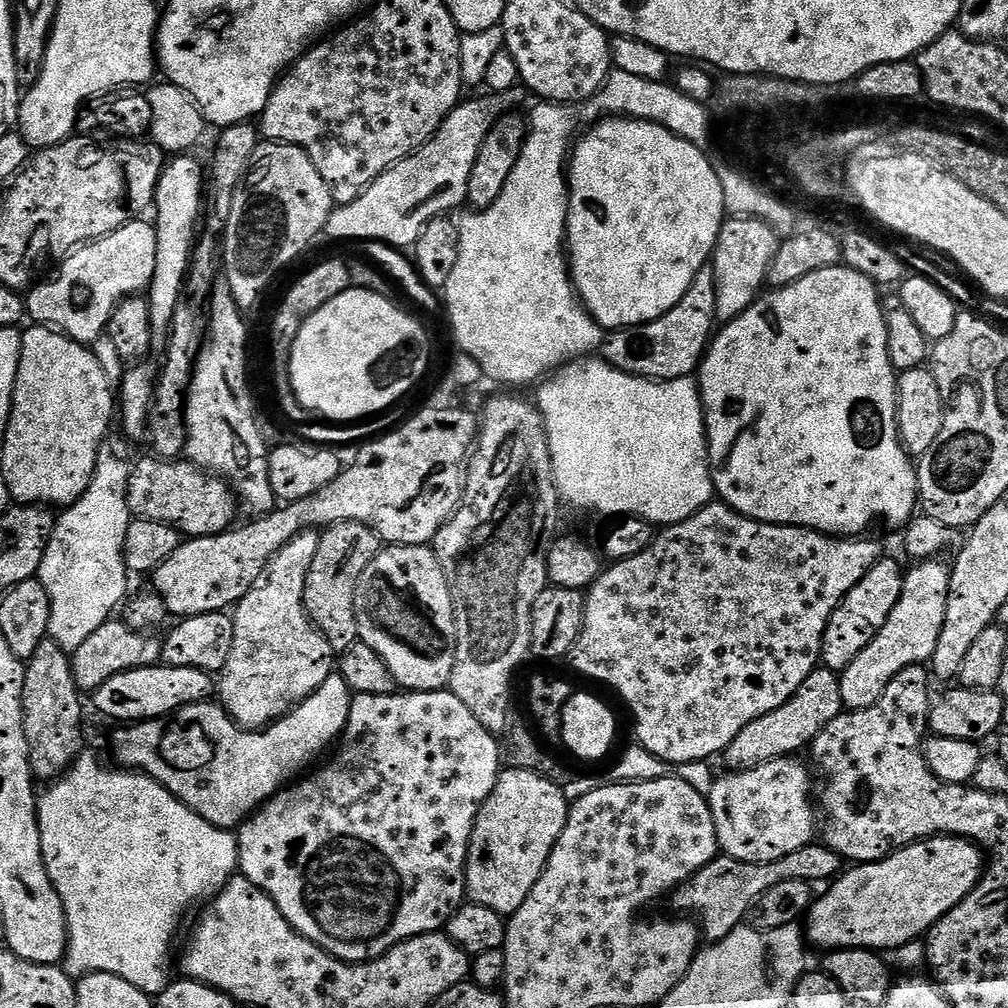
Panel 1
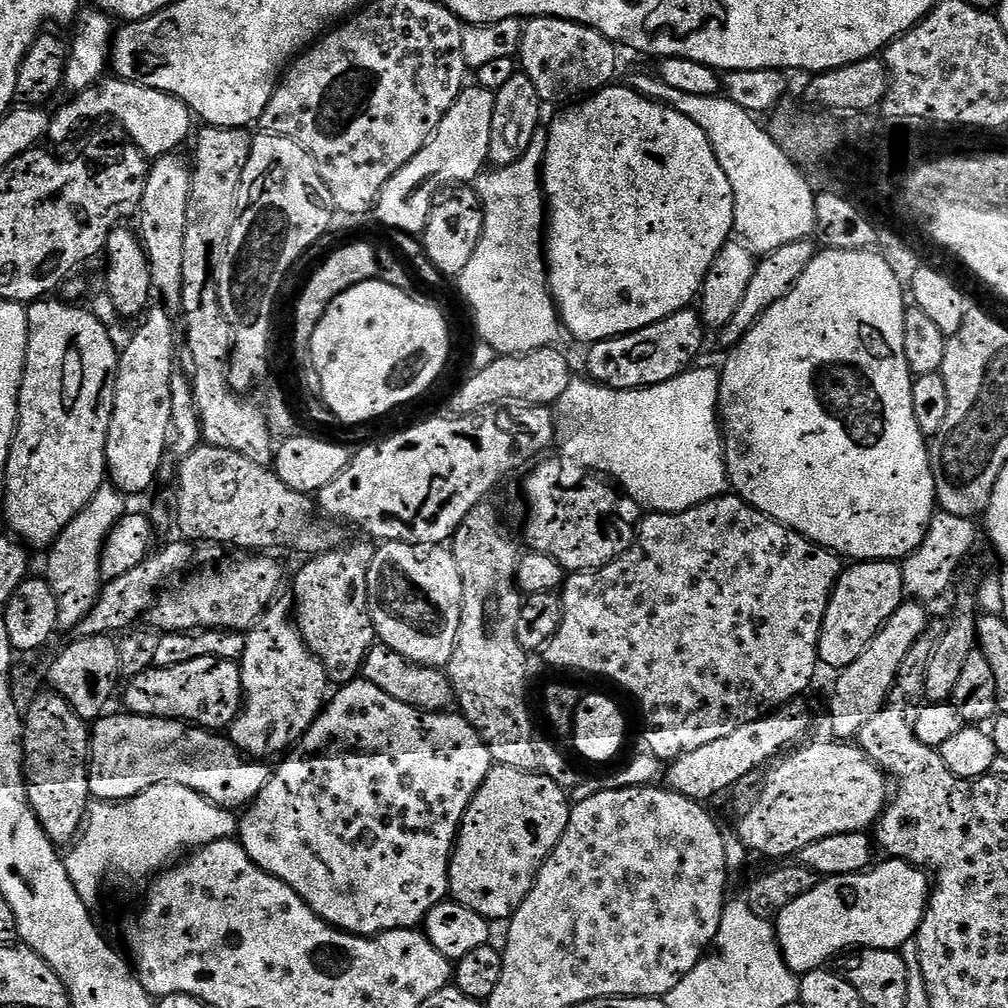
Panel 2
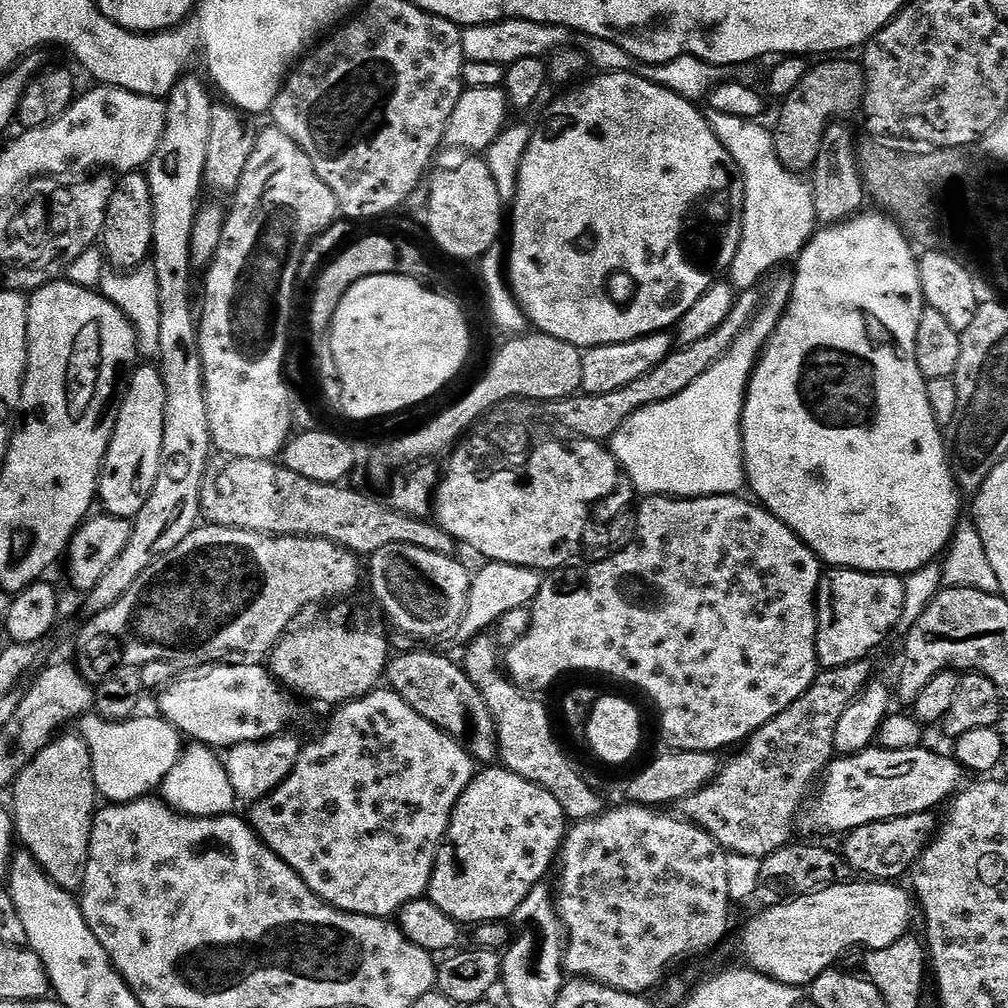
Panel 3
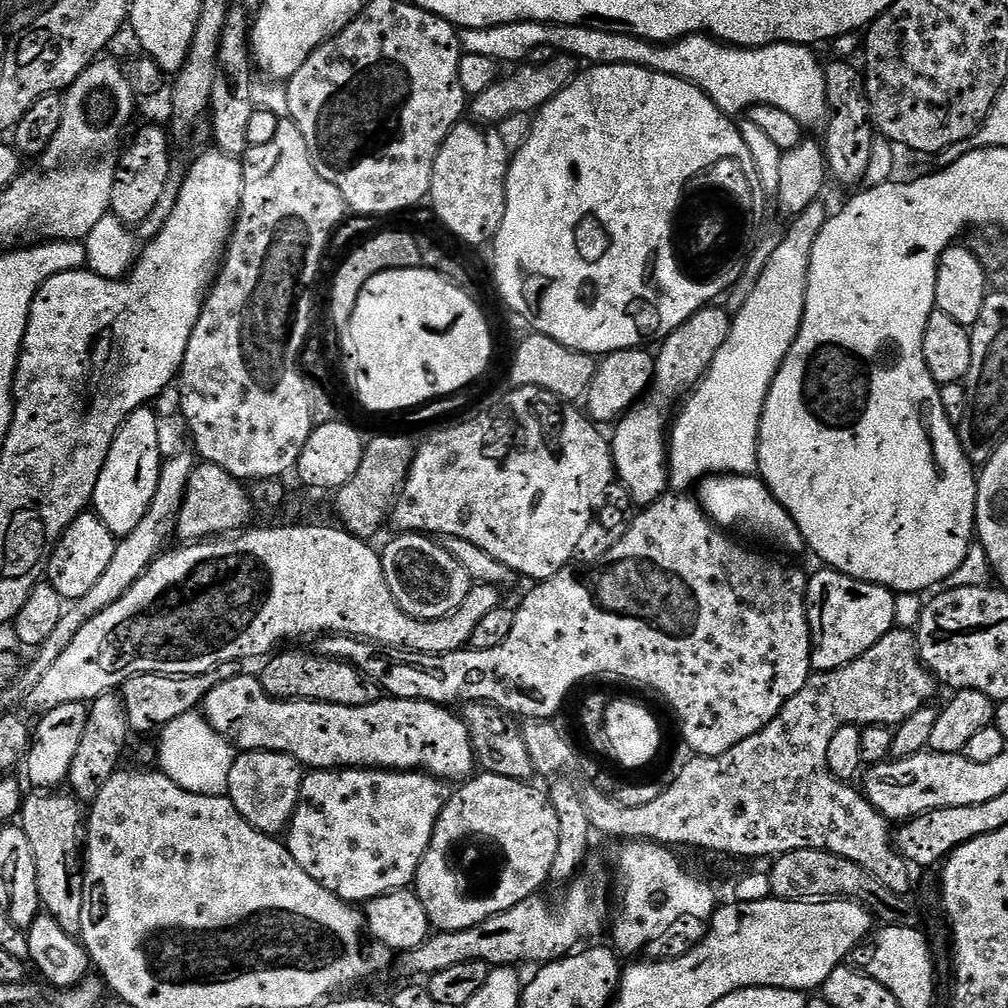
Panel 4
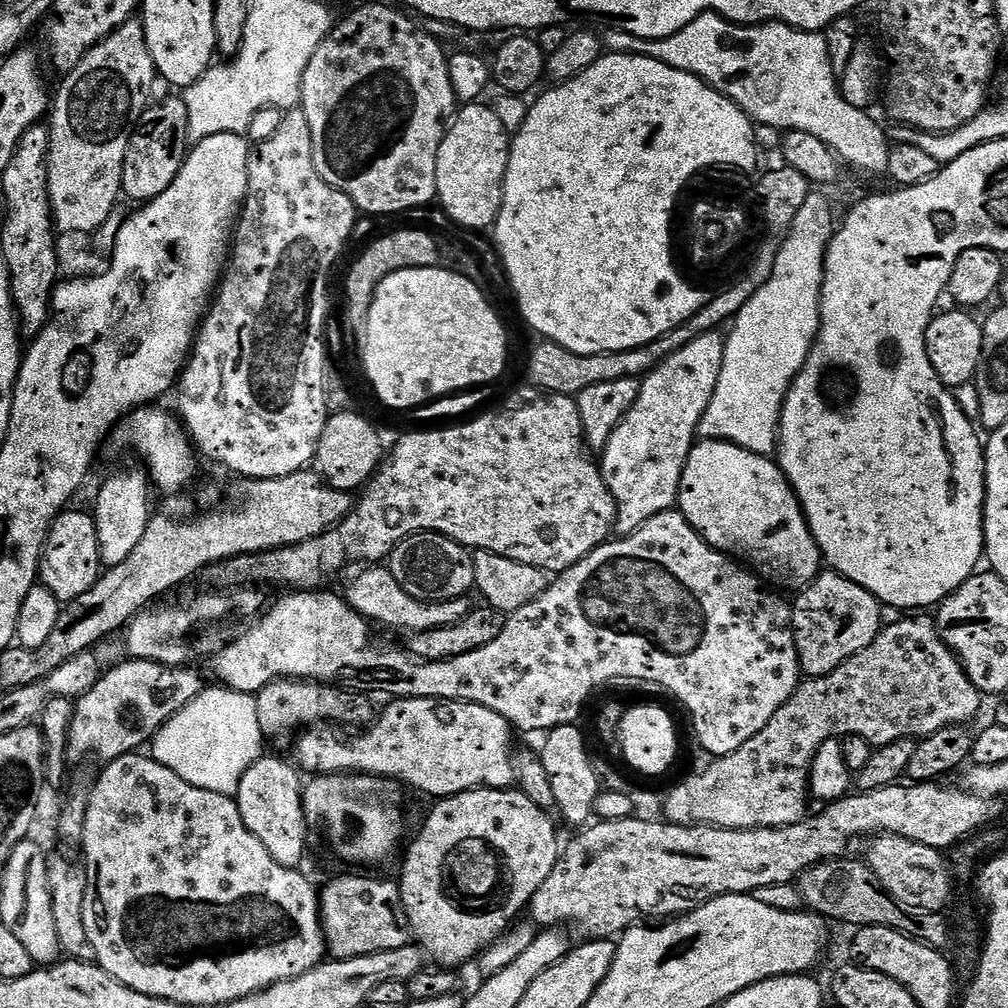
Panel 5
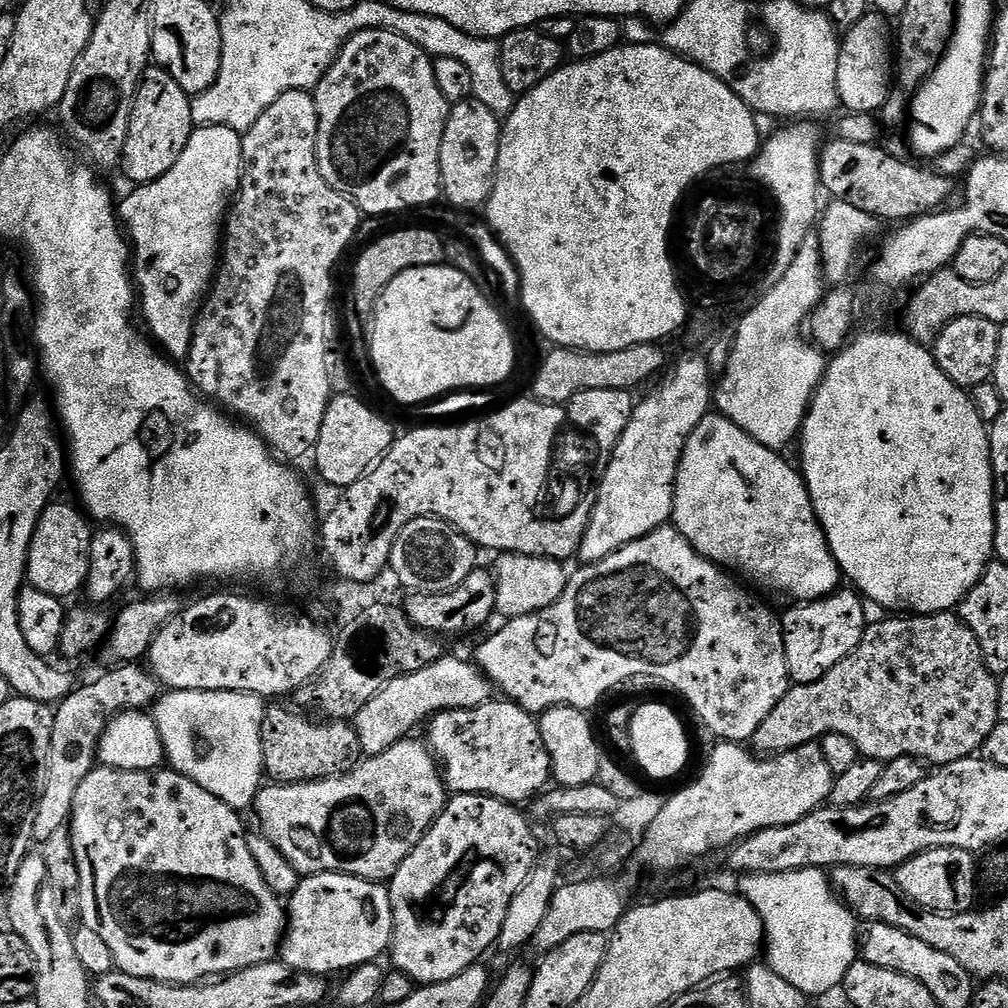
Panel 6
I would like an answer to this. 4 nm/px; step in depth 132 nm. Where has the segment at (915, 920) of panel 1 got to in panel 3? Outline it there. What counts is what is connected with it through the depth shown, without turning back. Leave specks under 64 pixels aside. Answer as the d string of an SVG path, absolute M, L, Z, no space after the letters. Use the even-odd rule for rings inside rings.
M849 882L846 884L835 884L829 888L823 888L820 892L815 892L809 896L797 896L791 902L781 902L765 907L764 912L760 912L748 925L744 928L744 933L740 936L740 952L744 955L743 963L751 968L754 972L761 972L764 976L769 976L772 980L777 980L783 984L795 984L797 986L811 985L813 980L819 978L824 972L829 971L833 967L832 964L847 948L856 948L861 944L864 950L875 950L877 948L885 948L886 946L894 946L894 942L898 942L902 937L909 935L912 924L912 908L914 912L914 900L910 895L907 887L899 888L901 885L896 882L860 882L864 884L856 884L857 882Z

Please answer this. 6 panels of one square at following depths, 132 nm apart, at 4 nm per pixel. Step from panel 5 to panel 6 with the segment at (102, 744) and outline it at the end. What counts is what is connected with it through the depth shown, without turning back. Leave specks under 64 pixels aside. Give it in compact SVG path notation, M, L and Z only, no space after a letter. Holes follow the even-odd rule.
M121 663L108 669L110 670L105 676L100 676L89 684L81 683L72 689L66 699L55 705L56 717L50 738L52 749L48 759L46 790L42 790L32 831L32 839L37 845L44 845L57 829L69 826L74 794L78 794L82 778L86 778L86 774L90 774L93 768L97 767L100 739L104 737L108 721L121 712L151 709L162 695L160 681L147 667L139 663Z

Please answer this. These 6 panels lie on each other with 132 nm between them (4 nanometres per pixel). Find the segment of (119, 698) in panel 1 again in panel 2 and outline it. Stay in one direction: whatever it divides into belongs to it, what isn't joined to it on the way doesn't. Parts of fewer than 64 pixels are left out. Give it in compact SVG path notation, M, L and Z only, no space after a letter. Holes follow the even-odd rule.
M196 656L190 662L175 664L169 668L151 667L142 674L127 681L128 689L124 692L124 704L134 716L149 716L163 720L182 720L198 728L209 730L227 730L242 711L244 687L240 681L240 665L237 661L221 656Z

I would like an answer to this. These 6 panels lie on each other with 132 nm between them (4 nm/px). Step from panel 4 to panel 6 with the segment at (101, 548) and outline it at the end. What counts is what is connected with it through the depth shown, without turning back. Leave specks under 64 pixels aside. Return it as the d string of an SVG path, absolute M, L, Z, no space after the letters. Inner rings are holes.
M49 504L38 518L38 526L28 547L27 583L46 594L61 598L69 598L88 583L90 542L94 528L89 517L73 504Z

